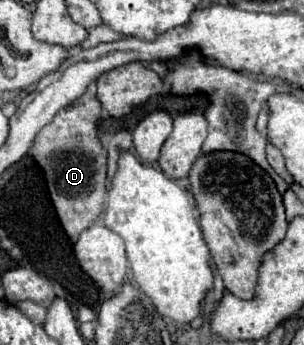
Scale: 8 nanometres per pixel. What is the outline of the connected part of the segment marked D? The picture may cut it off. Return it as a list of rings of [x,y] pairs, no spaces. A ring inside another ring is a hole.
[[[89,84],[87,92],[71,106],[61,110],[49,126],[45,126],[31,148],[31,156],[43,168],[51,202],[59,222],[71,242],[77,240],[81,230],[89,228],[101,214],[105,202],[107,178],[107,150],[97,138],[97,120],[101,118],[101,104],[97,102],[97,86]]]

